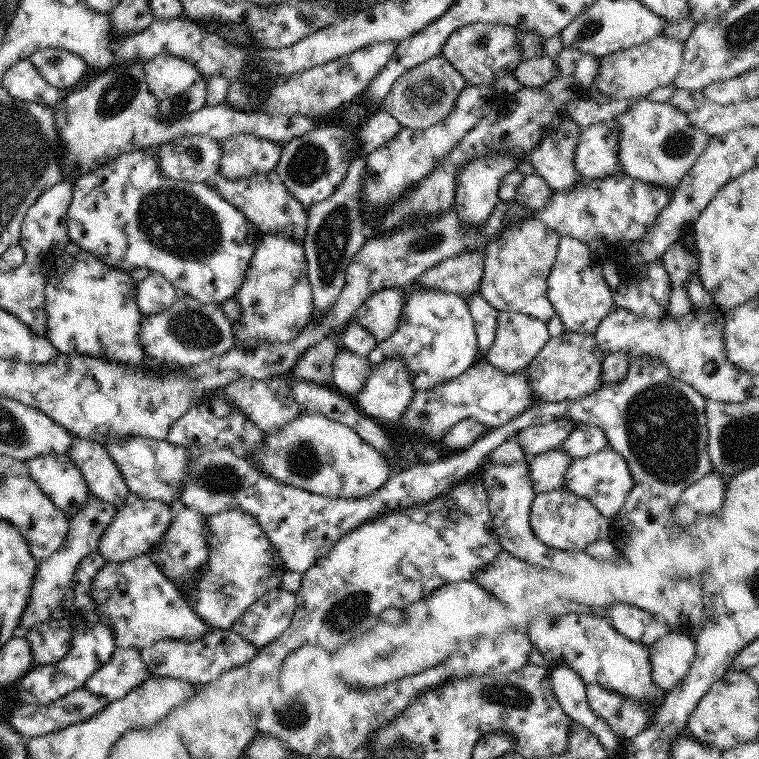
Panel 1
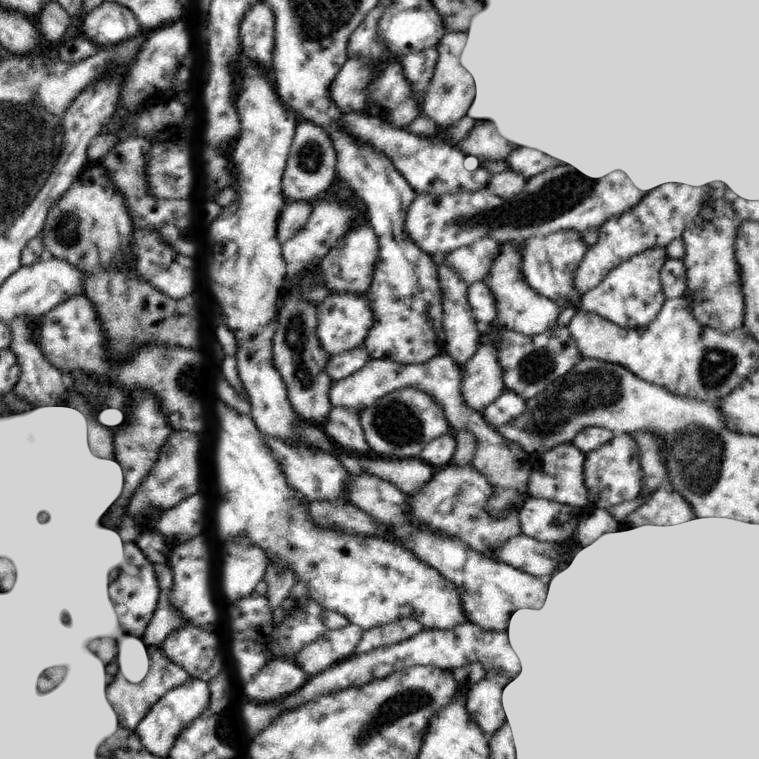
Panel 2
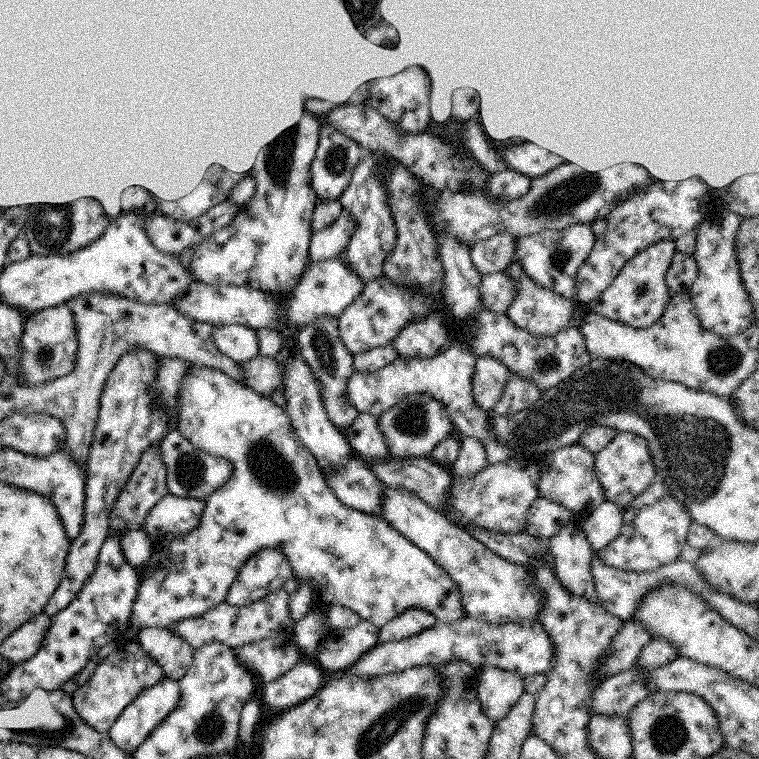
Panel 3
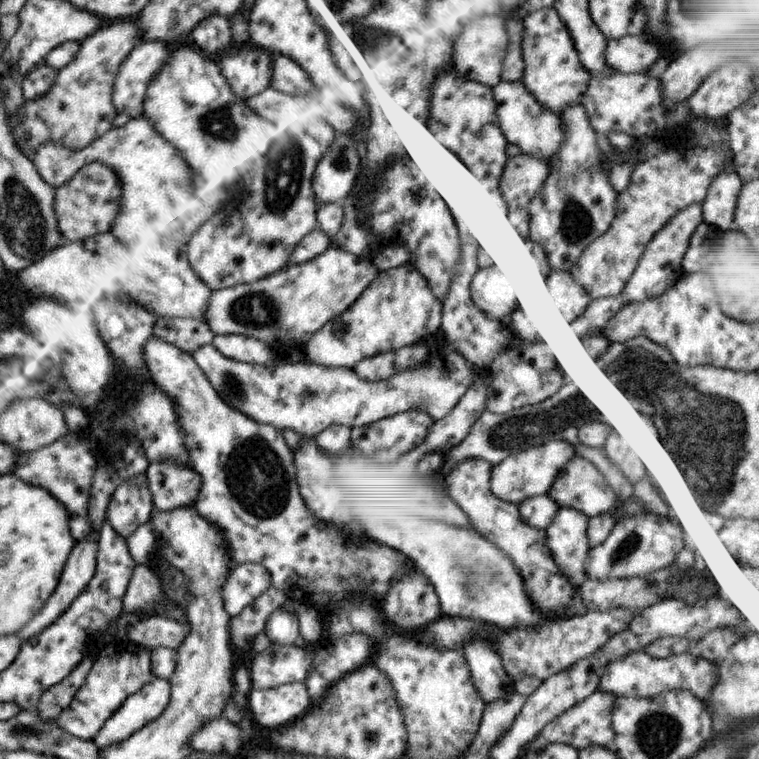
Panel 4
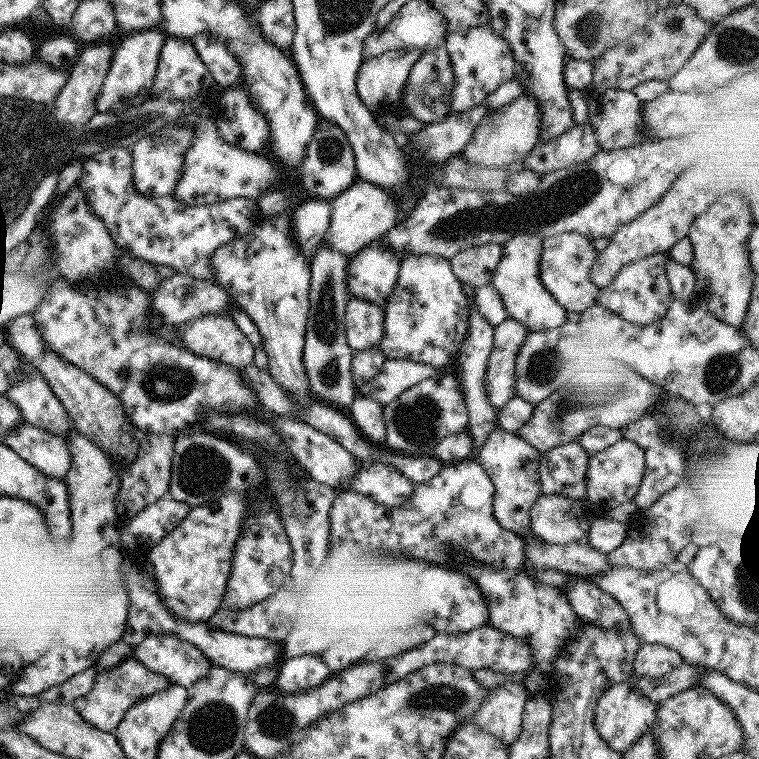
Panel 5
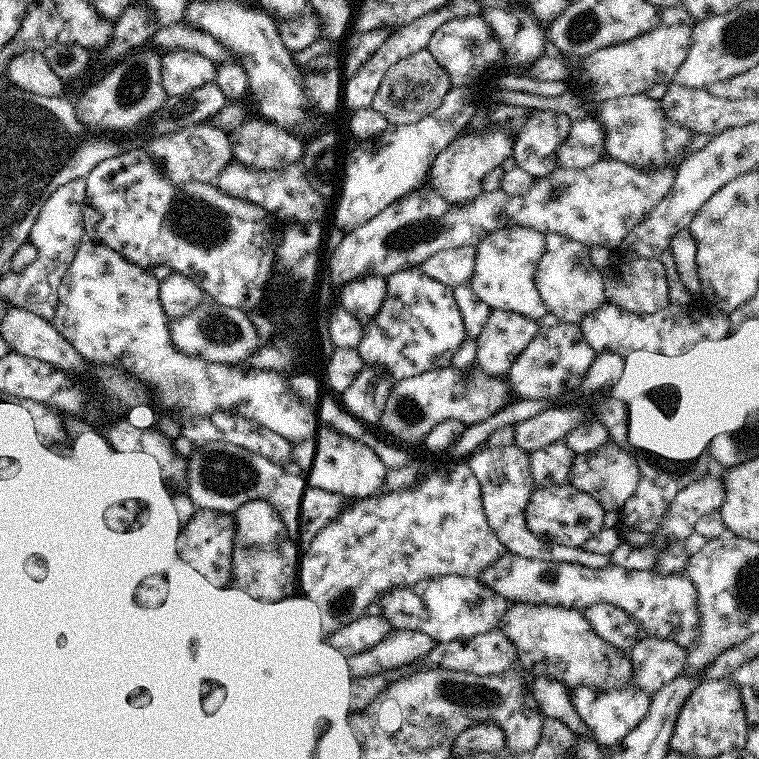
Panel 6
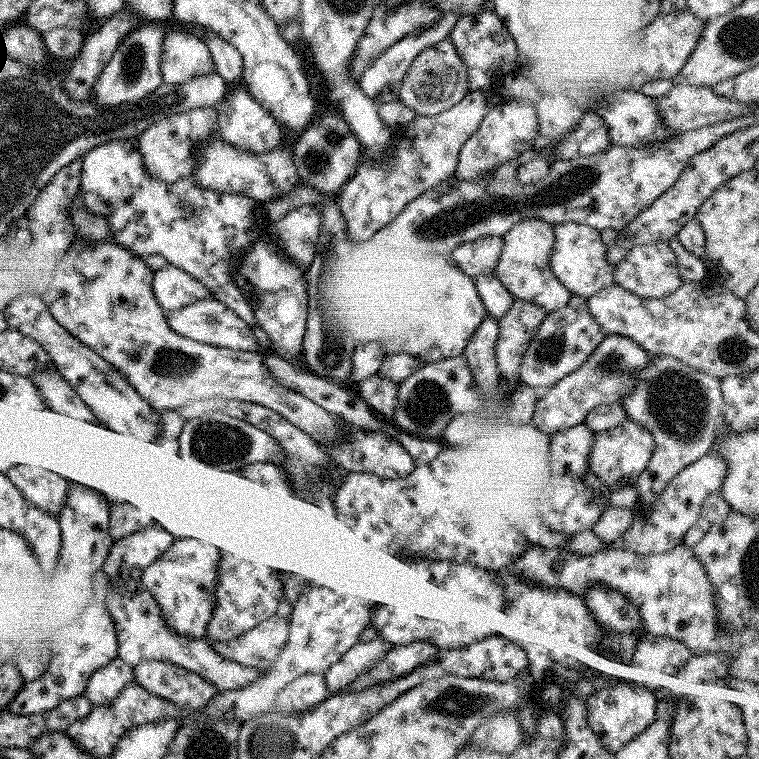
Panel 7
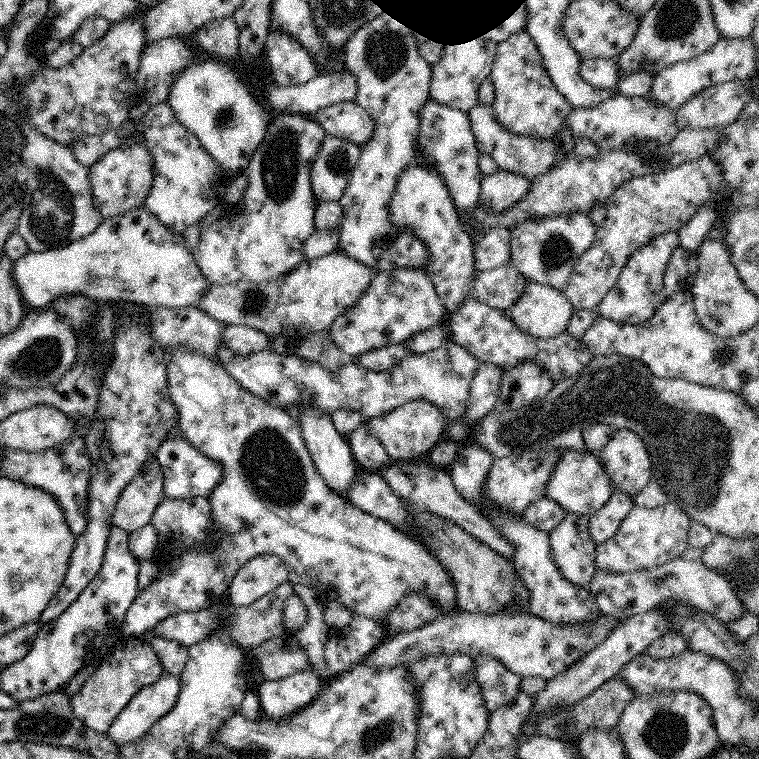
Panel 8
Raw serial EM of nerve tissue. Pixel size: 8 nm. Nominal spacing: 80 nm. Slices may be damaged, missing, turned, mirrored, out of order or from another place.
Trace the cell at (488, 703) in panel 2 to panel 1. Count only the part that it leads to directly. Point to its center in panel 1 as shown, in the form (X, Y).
(492, 745)

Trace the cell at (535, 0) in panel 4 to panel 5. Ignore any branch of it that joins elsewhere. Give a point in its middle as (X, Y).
(462, 8)

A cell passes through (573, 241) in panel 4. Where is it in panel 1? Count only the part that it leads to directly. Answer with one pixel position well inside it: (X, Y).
(576, 286)

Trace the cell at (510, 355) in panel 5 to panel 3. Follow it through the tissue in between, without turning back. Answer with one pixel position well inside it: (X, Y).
(491, 374)

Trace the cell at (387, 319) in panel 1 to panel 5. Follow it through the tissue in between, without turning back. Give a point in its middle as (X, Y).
(375, 271)

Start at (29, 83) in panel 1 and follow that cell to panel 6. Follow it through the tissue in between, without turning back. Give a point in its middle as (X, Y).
(29, 71)

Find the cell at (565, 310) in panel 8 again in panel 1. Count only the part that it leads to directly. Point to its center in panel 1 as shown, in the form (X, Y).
(517, 264)

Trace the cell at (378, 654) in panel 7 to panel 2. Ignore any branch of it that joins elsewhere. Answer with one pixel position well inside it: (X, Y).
(335, 644)

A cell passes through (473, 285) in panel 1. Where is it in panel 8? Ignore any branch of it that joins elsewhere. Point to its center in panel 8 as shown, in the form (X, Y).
(492, 250)

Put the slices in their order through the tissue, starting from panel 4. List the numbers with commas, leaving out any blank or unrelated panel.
4, 8, 3, 2, 5, 7, 6, 1

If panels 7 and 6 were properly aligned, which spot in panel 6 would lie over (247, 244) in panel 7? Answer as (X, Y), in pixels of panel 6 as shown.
(261, 250)

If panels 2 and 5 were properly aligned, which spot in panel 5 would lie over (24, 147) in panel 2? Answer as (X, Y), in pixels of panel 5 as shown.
(12, 148)

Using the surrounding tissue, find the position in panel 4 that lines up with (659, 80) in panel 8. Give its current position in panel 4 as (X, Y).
(684, 61)

